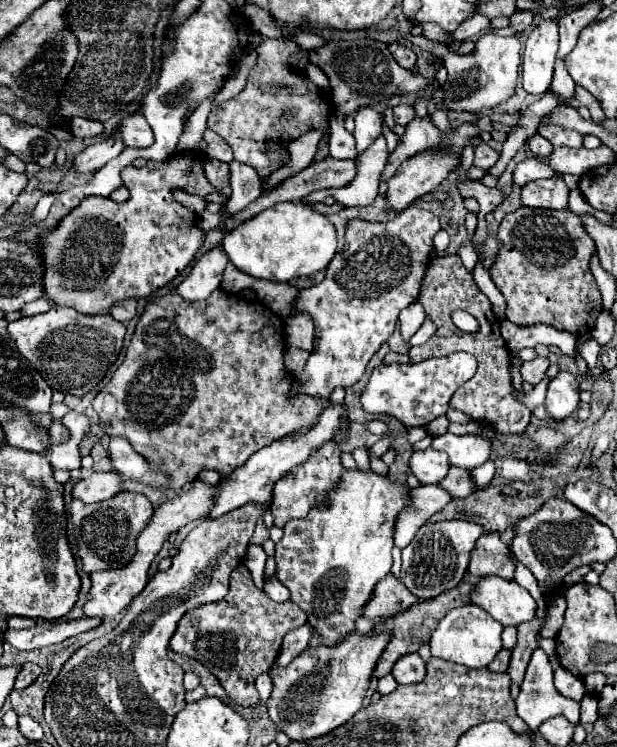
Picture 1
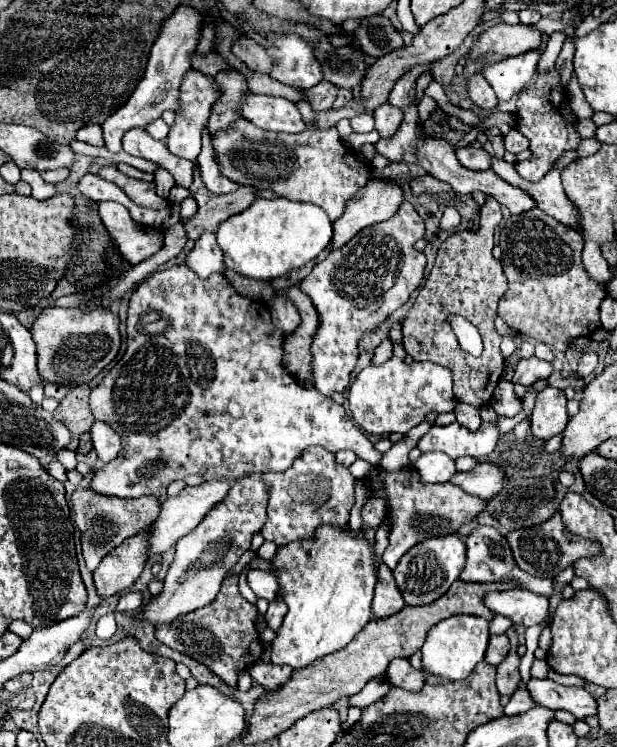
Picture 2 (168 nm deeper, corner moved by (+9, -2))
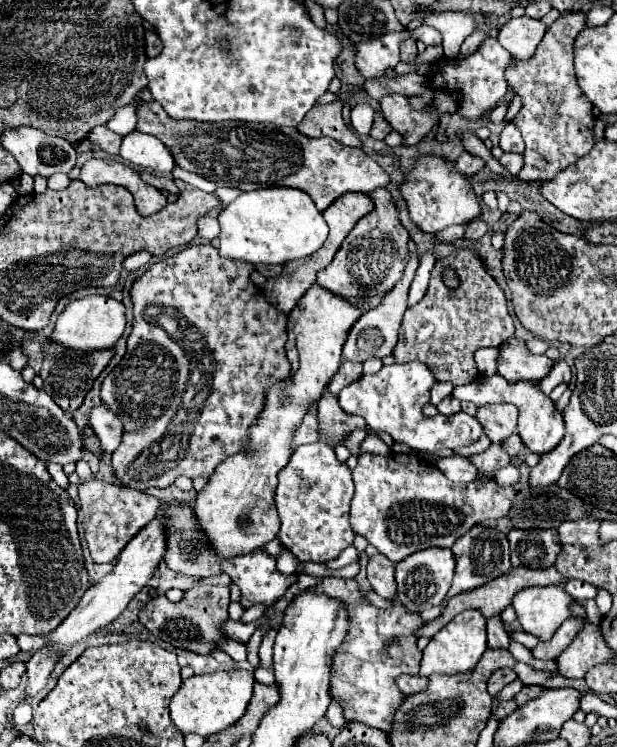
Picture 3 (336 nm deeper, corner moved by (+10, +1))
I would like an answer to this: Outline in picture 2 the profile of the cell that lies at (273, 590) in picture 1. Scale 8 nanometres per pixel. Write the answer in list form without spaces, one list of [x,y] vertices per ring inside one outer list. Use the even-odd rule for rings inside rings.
[[[273,599],[273,601],[269,601],[269,609],[267,609],[267,615],[265,615],[267,625],[269,625],[273,631],[277,631],[279,625],[283,623],[285,613],[287,613],[287,605],[285,605],[285,601],[281,601],[281,599]]]

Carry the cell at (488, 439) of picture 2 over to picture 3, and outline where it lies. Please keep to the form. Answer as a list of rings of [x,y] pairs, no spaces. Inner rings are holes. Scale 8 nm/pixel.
[[[394,364],[384,366],[380,372],[372,376],[362,376],[340,392],[338,402],[344,412],[362,416],[368,428],[384,430],[394,438],[394,442],[406,444],[418,452],[436,452],[442,448],[470,446],[482,436],[480,422],[474,416],[466,416],[464,412],[458,412],[454,416],[436,414],[432,418],[422,414],[421,395],[430,396],[430,388],[436,382],[434,374],[424,364]]]

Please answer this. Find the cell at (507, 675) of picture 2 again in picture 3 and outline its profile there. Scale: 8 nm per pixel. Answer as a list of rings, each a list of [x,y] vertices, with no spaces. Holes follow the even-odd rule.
[[[496,670],[490,680],[488,680],[488,694],[494,696],[498,694],[506,684],[510,684],[512,680],[516,680],[516,672],[514,670]]]

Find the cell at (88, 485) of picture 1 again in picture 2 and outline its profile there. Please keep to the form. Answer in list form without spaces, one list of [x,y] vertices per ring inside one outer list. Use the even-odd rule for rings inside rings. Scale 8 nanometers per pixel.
[[[177,265],[173,269],[157,271],[151,277],[147,277],[145,281],[141,281],[139,287],[133,291],[131,303],[129,303],[127,351],[89,395],[89,407],[91,407],[93,419],[109,423],[109,427],[113,427],[121,435],[123,449],[115,461],[111,461],[109,465],[105,465],[103,469],[99,469],[93,475],[89,489],[93,489],[95,493],[101,493],[101,495],[125,497],[125,499],[127,497],[129,499],[143,497],[143,495],[161,497],[161,495],[165,495],[171,481],[185,479],[187,475],[199,475],[205,481],[213,481],[213,479],[223,479],[223,477],[239,477],[243,473],[255,475],[255,473],[267,473],[267,471],[287,471],[295,463],[295,459],[311,445],[321,445],[323,449],[327,449],[331,453],[337,453],[341,449],[351,449],[357,453],[359,459],[379,465],[381,453],[371,445],[371,441],[363,435],[363,431],[353,423],[353,419],[347,415],[347,411],[341,405],[333,403],[329,397],[319,395],[317,389],[311,389],[311,391],[305,389],[293,375],[289,375],[285,371],[285,367],[281,363],[283,337],[285,335],[273,327],[267,305],[263,301],[253,301],[249,297],[239,295],[223,275],[211,275],[209,279],[197,279],[197,275],[191,269],[187,269],[185,265]]]

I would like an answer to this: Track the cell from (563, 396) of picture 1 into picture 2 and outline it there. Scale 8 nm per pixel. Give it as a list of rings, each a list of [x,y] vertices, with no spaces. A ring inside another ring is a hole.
[[[549,385],[537,393],[537,401],[531,413],[531,433],[537,439],[551,439],[565,429],[567,421],[567,399],[561,389]]]

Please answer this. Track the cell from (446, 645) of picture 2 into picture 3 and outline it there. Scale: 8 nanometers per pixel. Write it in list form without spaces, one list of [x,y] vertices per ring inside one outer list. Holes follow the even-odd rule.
[[[466,610],[458,614],[446,628],[442,628],[424,648],[424,656],[420,662],[420,676],[430,674],[458,674],[468,672],[478,664],[486,650],[486,618],[478,610]]]

